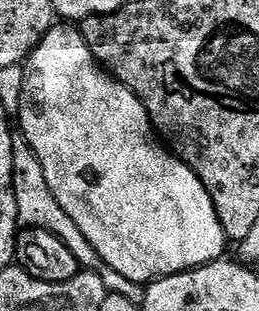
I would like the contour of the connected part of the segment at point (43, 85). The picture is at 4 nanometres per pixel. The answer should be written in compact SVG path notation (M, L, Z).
M53 25L45 33L45 37L39 44L31 50L30 55L25 60L23 67L23 92L21 93L21 105L17 116L18 130L27 139L33 153L37 155L42 169L45 171L45 179L49 183L57 202L65 213L73 219L74 224L81 229L81 233L88 238L89 245L122 277L127 277L129 281L146 285L157 279L164 279L166 275L176 275L182 271L191 271L194 267L204 267L206 263L213 263L224 258L226 247L229 247L227 234L221 229L221 221L217 221L217 209L213 209L213 201L201 185L197 173L189 169L171 154L170 150L157 138L155 128L151 125L151 119L147 116L145 105L134 95L131 90L119 83L112 75L107 74L98 63L95 62L93 53L87 48L87 42L82 30L75 25Z

